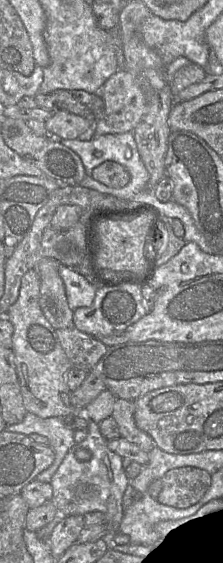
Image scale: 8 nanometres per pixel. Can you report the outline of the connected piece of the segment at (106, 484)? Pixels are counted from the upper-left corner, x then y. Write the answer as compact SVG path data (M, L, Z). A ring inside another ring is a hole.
M89 420L87 437L80 443L76 443L69 449L60 466L52 476L50 484L53 489L52 502L59 510L60 521L69 515L84 515L91 511L100 511L105 514L105 523L110 527L111 533L117 532L117 527L123 517L123 493L129 484L129 479L122 465L122 457L111 451L107 447L107 439L101 434L98 423ZM80 449L88 449L92 453L92 457L88 461L80 461L76 458L75 452ZM78 484L91 484L97 487L96 495L92 495L89 499L81 499L75 497L75 487Z

